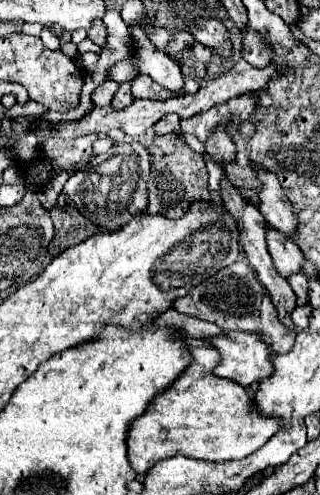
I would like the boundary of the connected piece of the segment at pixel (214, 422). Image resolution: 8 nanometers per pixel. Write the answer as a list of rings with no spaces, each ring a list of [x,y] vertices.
[[[206,346],[190,348],[190,354],[194,362],[184,370],[184,374],[170,386],[170,390],[162,392],[152,400],[152,406],[148,406],[142,418],[136,418],[136,422],[132,422],[132,430],[128,432],[126,444],[128,444],[130,466],[138,474],[146,474],[158,460],[164,460],[176,454],[198,458],[198,460],[210,460],[210,462],[240,460],[256,452],[262,444],[268,442],[268,438],[272,438],[282,428],[282,418],[258,414],[254,400],[244,386],[212,374],[212,370],[216,368],[216,362],[220,362],[220,354],[214,348],[206,348]]]

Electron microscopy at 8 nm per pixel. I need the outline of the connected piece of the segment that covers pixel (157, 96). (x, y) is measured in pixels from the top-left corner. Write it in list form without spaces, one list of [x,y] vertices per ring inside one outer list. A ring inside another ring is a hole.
[[[138,74],[132,82],[132,96],[134,98],[150,98],[150,100],[168,100],[168,98],[178,98],[180,94],[168,94],[164,88],[160,90],[158,82],[152,82],[152,78],[148,78],[146,74]]]

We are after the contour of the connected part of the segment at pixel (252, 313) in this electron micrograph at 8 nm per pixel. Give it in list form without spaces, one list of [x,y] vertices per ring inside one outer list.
[[[238,260],[226,270],[216,272],[208,280],[200,282],[196,288],[192,288],[184,298],[178,298],[174,302],[174,308],[182,314],[192,314],[202,320],[214,322],[224,330],[240,330],[240,332],[254,332],[264,338],[264,342],[272,344],[272,348],[280,354],[286,354],[292,350],[292,342],[298,334],[298,328],[286,328],[278,314],[276,306],[272,306],[272,298],[268,290],[258,282],[256,272],[248,266],[248,262]]]

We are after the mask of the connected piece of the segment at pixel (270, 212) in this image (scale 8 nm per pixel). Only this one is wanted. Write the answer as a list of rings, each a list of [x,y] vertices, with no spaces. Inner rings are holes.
[[[256,170],[256,180],[260,182],[258,198],[260,198],[262,216],[272,228],[290,236],[296,230],[296,216],[292,214],[292,206],[288,198],[284,198],[276,174],[268,170]]]

